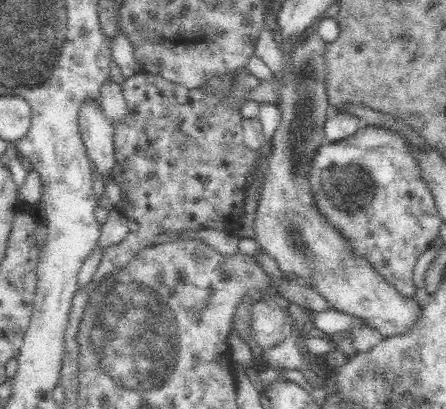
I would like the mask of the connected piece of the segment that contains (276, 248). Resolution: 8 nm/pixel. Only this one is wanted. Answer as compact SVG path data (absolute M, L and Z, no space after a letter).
M317 31L309 34L307 39L301 42L296 39L282 45L285 50L283 69L273 71L273 80L278 84L275 90L275 107L279 109L279 124L273 130L273 137L269 141L267 174L264 176L258 209L254 216L253 237L261 251L275 261L277 269L284 276L303 279L325 300L327 306L343 315L366 321L369 326L376 326L384 337L388 337L411 326L421 306L416 303L414 297L403 295L372 265L368 258L365 258L365 255L356 248L356 244L343 234L342 230L337 230L329 222L330 218L327 218L318 207L317 197L311 184L313 161L317 160L319 148L325 144L325 125L329 104L327 45Z

